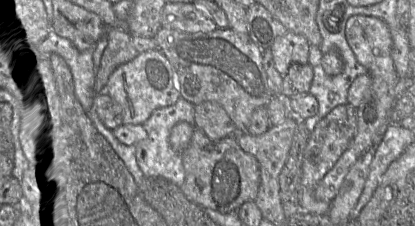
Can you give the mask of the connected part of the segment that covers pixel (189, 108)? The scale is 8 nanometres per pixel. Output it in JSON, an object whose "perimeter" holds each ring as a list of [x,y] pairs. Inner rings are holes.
{"perimeter":[[[179,98],[171,106],[159,108],[152,112],[143,124],[147,137],[143,141],[138,142],[135,148],[137,164],[146,178],[162,177],[181,188],[185,182],[182,154],[175,152],[169,141],[172,128],[180,122],[194,125],[194,105],[182,98]]]}

